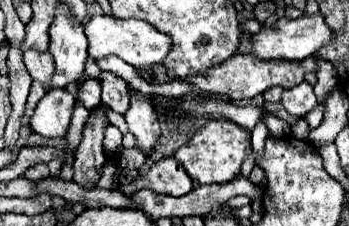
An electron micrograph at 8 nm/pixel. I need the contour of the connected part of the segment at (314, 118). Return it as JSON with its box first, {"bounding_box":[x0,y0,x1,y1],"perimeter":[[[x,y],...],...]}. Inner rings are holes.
{"bounding_box":[304,105,324,129],"perimeter":[[[318,105],[318,107],[314,107],[314,109],[304,117],[304,121],[308,123],[310,129],[316,129],[316,127],[322,123],[322,115],[324,115],[324,105]]]}

